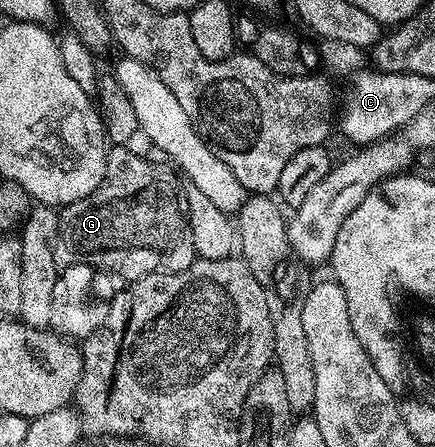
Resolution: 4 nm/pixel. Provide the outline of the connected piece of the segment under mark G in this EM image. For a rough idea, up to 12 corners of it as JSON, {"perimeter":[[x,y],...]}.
{"perimeter":[[127,146],[56,253],[134,282],[197,259],[183,180]]}

